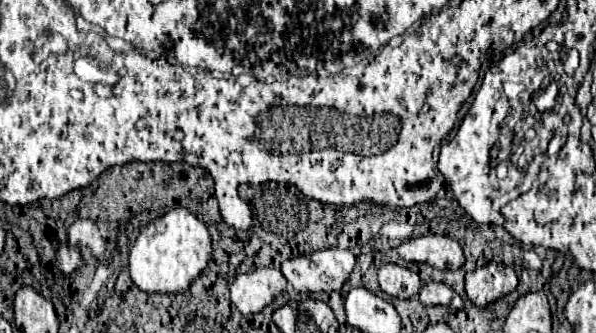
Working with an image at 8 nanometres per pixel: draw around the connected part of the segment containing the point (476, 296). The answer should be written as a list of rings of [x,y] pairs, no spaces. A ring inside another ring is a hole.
[[[495,261],[477,267],[465,275],[467,297],[479,307],[485,307],[487,303],[511,293],[517,287],[517,283],[519,281],[513,267]]]

